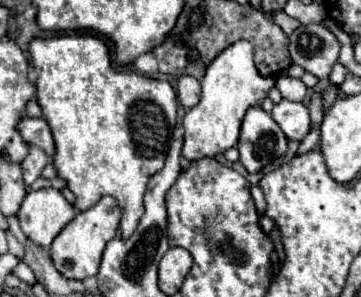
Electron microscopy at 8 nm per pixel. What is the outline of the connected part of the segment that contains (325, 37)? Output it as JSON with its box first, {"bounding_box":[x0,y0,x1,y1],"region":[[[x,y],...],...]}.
{"bounding_box":[288,25,340,79],"region":[[[300,25],[288,35],[288,49],[292,63],[318,79],[328,79],[332,65],[338,61],[340,43],[322,25]]]}

